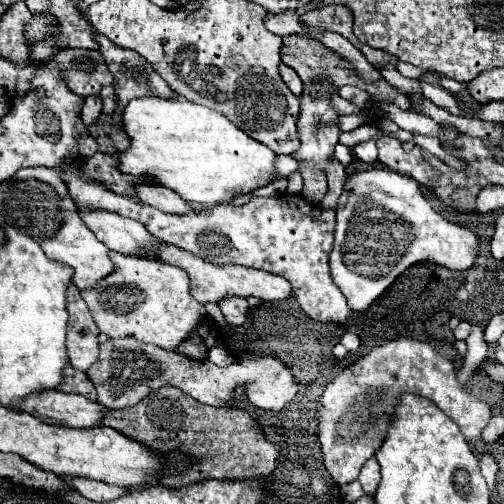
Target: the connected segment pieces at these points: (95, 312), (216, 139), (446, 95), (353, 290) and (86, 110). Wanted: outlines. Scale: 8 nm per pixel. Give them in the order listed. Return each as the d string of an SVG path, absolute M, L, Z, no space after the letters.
M110 252L110 256L116 272L100 280L92 292L82 292L100 332L110 338L136 338L146 344L176 350L204 318L204 306L190 292L188 272L164 262L120 256L118 252Z
M136 98L130 100L124 110L124 130L132 140L132 146L126 152L118 152L120 156L120 170L132 176L152 176L158 184L172 188L188 202L200 204L220 204L250 198L252 192L260 186L270 184L276 172L276 156L274 152L264 146L262 142L250 138L240 128L236 128L226 116L218 114L216 110L196 106L184 98L164 100L164 98Z
M422 84L422 86L424 86L424 96L430 98L436 106L446 108L446 110L450 110L450 112L456 114L456 116L464 114L462 108L458 106L458 102L454 100L454 96L452 96L448 90L442 90L442 88L436 88L436 86L428 86L428 84Z
M386 168L364 170L348 178L336 220L330 274L354 312L368 310L410 264L426 256L452 270L466 270L476 260L478 236L438 214L422 196L416 180Z
M88 96L88 98L86 98L86 104L84 104L84 108L82 108L82 122L84 122L86 126L98 122L100 112L102 112L102 100L100 100L98 96Z

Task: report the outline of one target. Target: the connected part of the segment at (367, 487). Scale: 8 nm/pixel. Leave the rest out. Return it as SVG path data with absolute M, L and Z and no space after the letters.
M370 458L370 460L364 464L358 480L360 480L360 484L362 484L362 488L364 488L366 494L374 494L374 492L376 492L378 482L380 482L380 466L378 466L376 458Z

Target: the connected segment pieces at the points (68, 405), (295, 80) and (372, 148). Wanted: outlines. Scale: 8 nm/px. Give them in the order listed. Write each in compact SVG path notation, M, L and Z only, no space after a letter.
M52 390L52 392L40 392L40 396L30 396L24 400L24 412L44 420L46 424L56 424L56 426L68 426L68 428L96 428L102 426L102 420L106 418L106 408L96 402L88 400L82 394L66 394L62 390Z
M280 64L280 76L282 76L282 80L286 82L286 86L288 86L296 96L302 94L302 80L298 78L298 74L296 74L292 68L288 68L286 64Z
M368 140L368 142L360 142L354 146L354 154L366 162L366 164L376 164L378 162L378 150L376 150L376 140Z

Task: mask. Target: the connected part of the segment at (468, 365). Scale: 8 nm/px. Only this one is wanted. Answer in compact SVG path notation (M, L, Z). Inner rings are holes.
M472 326L472 332L466 338L466 344L468 344L468 354L464 358L462 370L458 372L458 380L462 384L472 376L472 372L476 370L476 366L480 364L480 360L486 358L488 346L486 346L486 340L484 340L484 330L480 326Z

